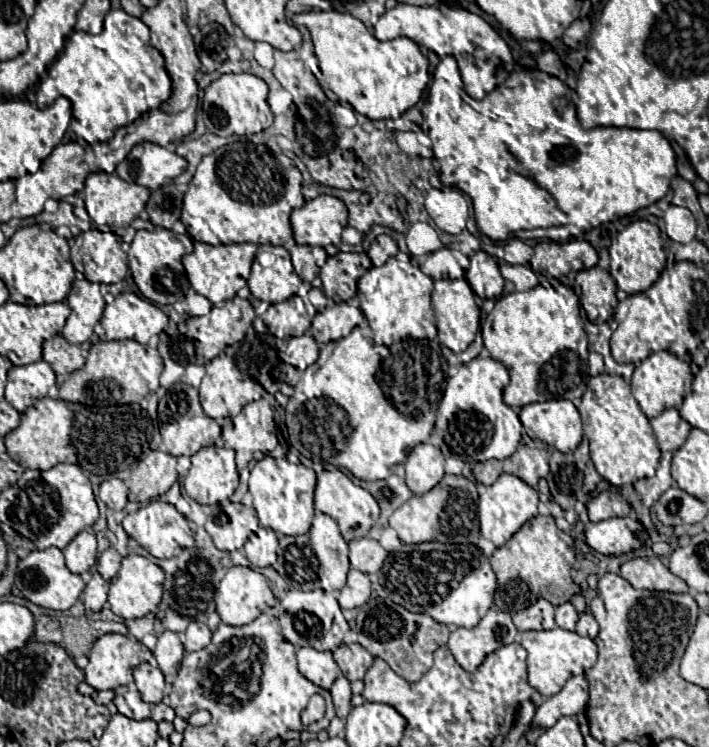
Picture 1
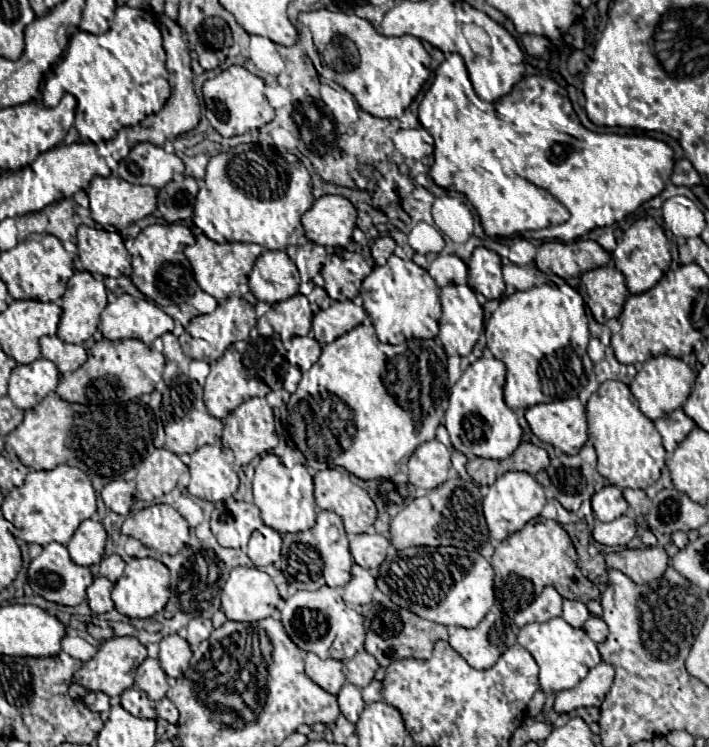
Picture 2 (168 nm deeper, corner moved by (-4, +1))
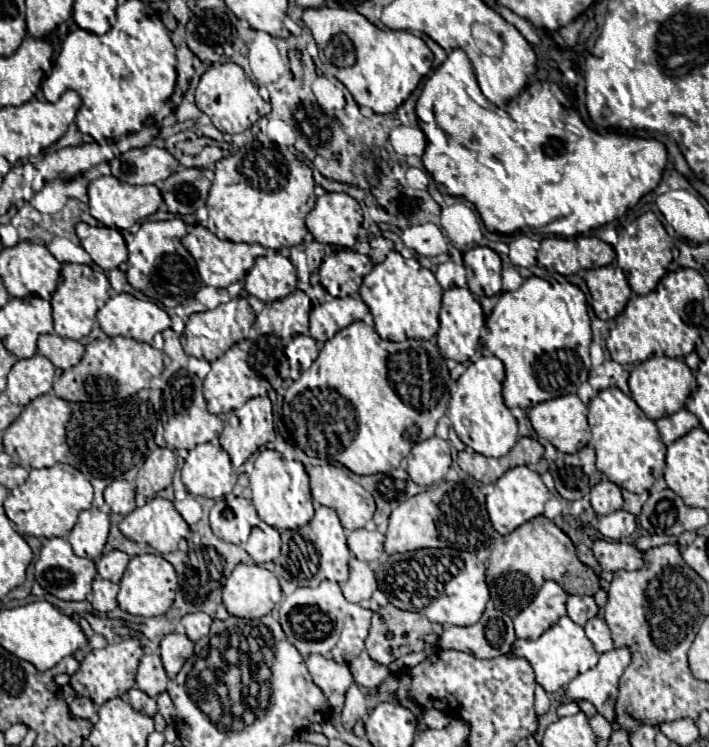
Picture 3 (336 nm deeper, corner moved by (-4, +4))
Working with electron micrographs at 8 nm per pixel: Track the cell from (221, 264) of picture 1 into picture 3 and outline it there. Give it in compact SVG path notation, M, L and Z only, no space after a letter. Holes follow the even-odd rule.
M200 224L188 226L188 234L182 238L182 244L194 256L204 284L216 286L216 288L226 288L232 282L244 280L246 272L254 266L254 260L266 254L266 250L260 244L236 244L230 240L220 240L218 236L214 236L208 228Z

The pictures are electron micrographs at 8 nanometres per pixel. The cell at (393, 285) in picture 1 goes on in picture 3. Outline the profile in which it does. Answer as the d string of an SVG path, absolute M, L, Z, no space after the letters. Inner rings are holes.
M392 250L382 264L376 264L374 270L364 276L364 286L368 286L372 292L372 298L366 298L364 302L368 304L370 314L374 316L376 332L384 340L430 340L438 332L442 288L436 282L434 274L428 268L422 268L416 257L402 258L396 250Z

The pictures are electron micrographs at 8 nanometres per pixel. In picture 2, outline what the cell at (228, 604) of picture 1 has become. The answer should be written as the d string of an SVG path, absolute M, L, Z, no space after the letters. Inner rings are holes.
M236 567L222 587L222 611L232 621L254 623L270 617L278 601L274 581L256 567Z

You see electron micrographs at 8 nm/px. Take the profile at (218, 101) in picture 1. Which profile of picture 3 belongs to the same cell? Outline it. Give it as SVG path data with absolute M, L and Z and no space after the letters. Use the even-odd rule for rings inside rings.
M212 64L200 78L200 84L196 88L196 106L210 116L212 124L228 134L238 134L248 130L258 118L270 114L270 104L262 100L258 94L258 88L254 82L244 74L244 70L234 64Z

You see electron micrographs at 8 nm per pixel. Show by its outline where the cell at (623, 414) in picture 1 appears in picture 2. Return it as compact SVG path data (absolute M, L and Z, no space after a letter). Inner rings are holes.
M606 381L594 391L586 403L588 439L598 455L598 473L612 485L626 489L650 487L664 469L666 451L654 423L640 411L636 397L622 381Z

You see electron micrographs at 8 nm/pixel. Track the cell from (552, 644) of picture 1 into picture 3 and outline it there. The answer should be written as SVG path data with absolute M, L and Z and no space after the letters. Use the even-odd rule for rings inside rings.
M568 616L560 618L558 624L548 628L538 640L516 640L512 644L512 656L526 658L530 666L534 668L536 682L546 692L556 692L562 686L566 686L572 678L576 678L580 672L586 672L596 666L598 654L594 650L594 644L584 634L584 628L574 624Z

